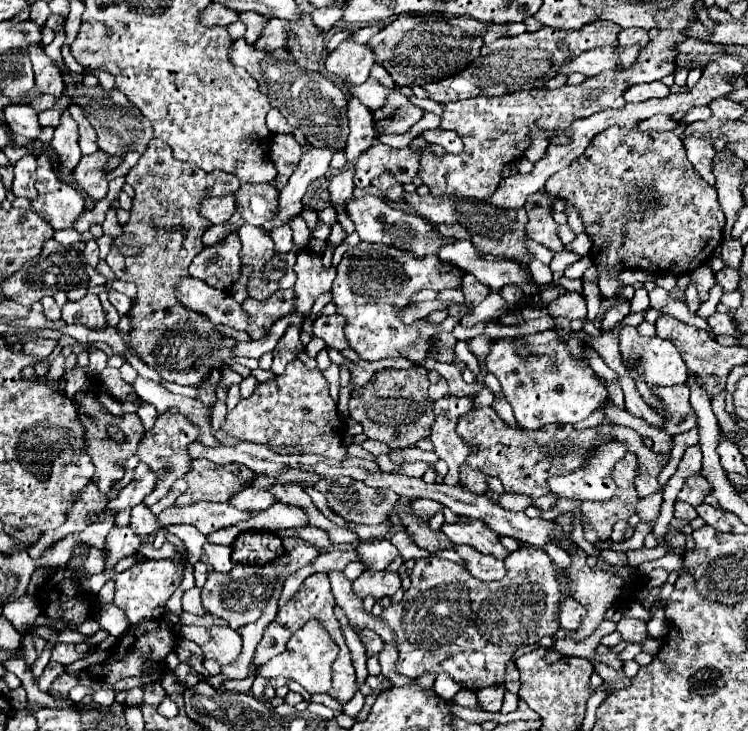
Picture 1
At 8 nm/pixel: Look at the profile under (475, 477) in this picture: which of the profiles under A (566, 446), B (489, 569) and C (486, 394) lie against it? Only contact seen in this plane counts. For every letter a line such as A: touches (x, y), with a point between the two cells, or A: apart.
A: touches (477, 468)
B: apart
C: apart

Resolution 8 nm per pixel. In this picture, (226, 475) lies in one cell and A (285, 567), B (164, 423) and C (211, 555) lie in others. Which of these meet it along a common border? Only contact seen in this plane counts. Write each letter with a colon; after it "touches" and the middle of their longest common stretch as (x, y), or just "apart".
A: apart
B: touches (191, 470)
C: apart

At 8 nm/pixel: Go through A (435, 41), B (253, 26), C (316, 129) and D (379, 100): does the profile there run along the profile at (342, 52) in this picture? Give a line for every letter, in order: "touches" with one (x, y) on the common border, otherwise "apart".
A: touches (373, 51)
B: apart
C: touches (328, 75)
D: touches (356, 82)

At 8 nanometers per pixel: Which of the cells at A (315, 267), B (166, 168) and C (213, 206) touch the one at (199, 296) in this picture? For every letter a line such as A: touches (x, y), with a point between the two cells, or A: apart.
A: touches (248, 316)
B: touches (187, 307)
C: apart

